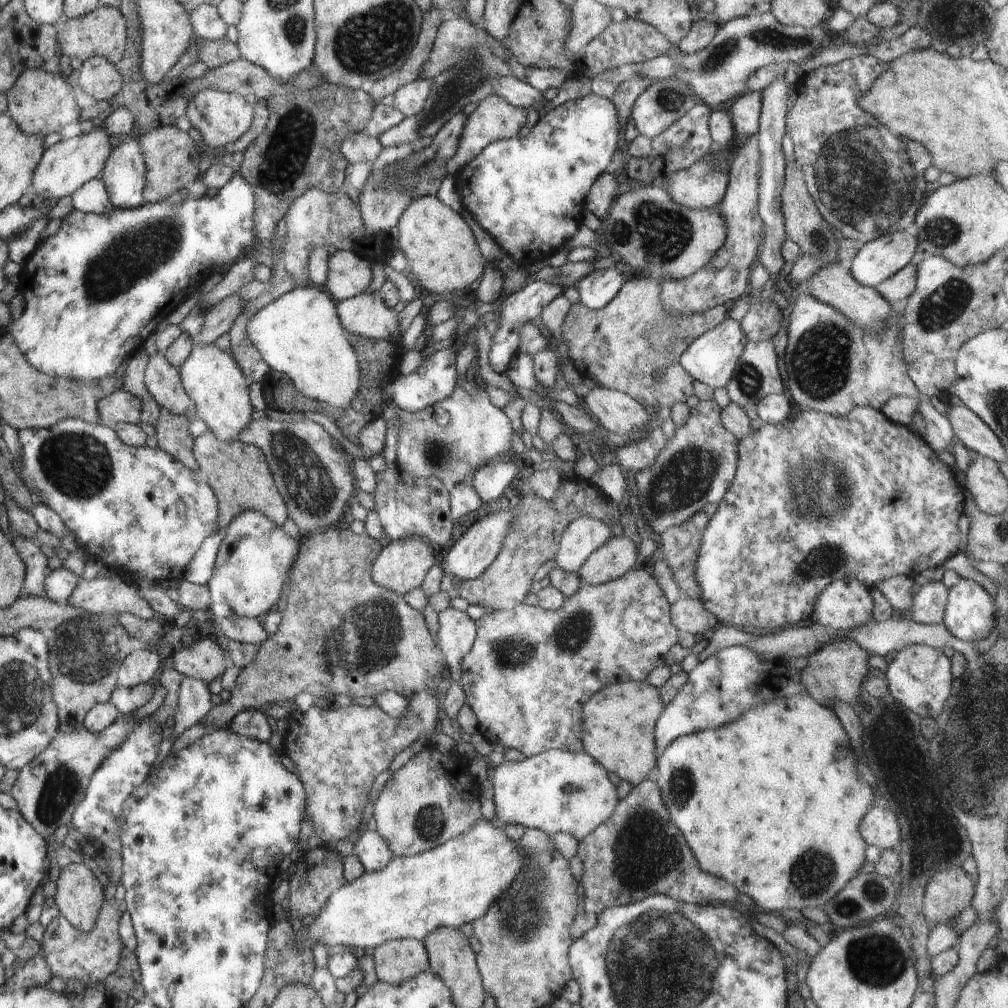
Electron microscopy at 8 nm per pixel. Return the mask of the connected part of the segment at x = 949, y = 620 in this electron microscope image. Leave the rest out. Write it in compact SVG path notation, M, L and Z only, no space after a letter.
M960 579L949 588L943 618L948 630L960 640L976 644L996 626L995 600L972 579Z

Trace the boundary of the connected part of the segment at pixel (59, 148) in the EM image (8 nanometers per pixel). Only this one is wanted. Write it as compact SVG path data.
M95 127L87 133L50 145L33 176L33 194L40 195L43 199L74 195L84 183L100 177L114 147L115 142L103 127Z

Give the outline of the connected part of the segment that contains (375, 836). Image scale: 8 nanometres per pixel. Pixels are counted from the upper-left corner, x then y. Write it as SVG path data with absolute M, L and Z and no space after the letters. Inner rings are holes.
M365 830L357 839L354 846L356 855L368 872L383 869L392 860L393 852L383 836L377 830Z

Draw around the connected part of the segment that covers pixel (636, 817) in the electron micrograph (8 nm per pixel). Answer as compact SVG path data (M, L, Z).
M652 777L634 785L626 798L618 800L610 818L579 842L577 855L584 867L579 884L581 909L596 916L605 908L641 901L652 895L668 895L690 904L724 905L738 894L732 884L700 868L684 835L676 830L664 806L660 787Z

